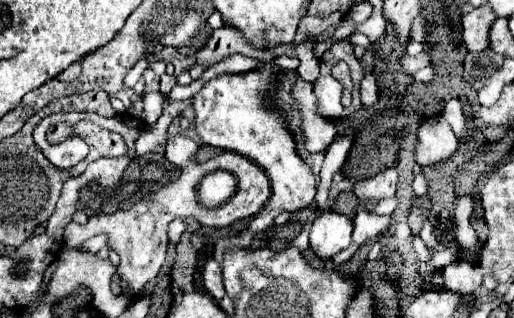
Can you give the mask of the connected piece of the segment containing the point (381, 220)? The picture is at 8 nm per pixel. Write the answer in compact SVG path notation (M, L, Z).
M360 209L356 213L356 217L354 217L352 245L348 249L344 249L342 253L338 253L332 261L336 265L346 263L360 249L360 245L364 245L366 241L370 241L370 239L380 237L382 233L386 233L386 229L390 227L390 223L392 223L392 217L390 215L376 215L376 213L370 213L370 211Z

